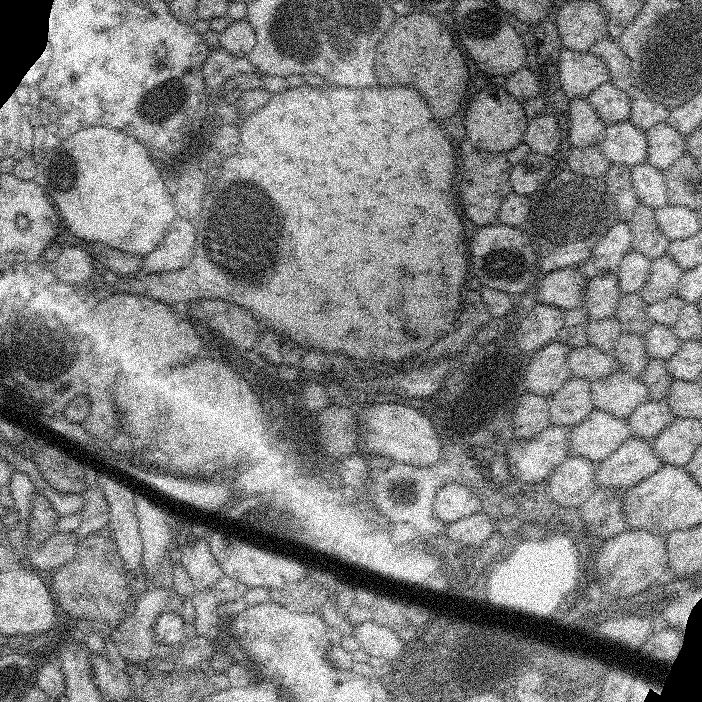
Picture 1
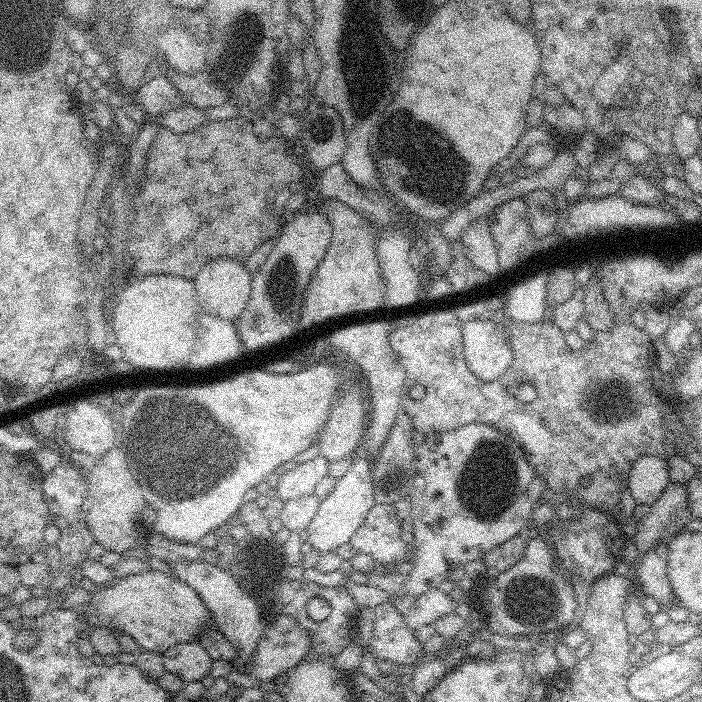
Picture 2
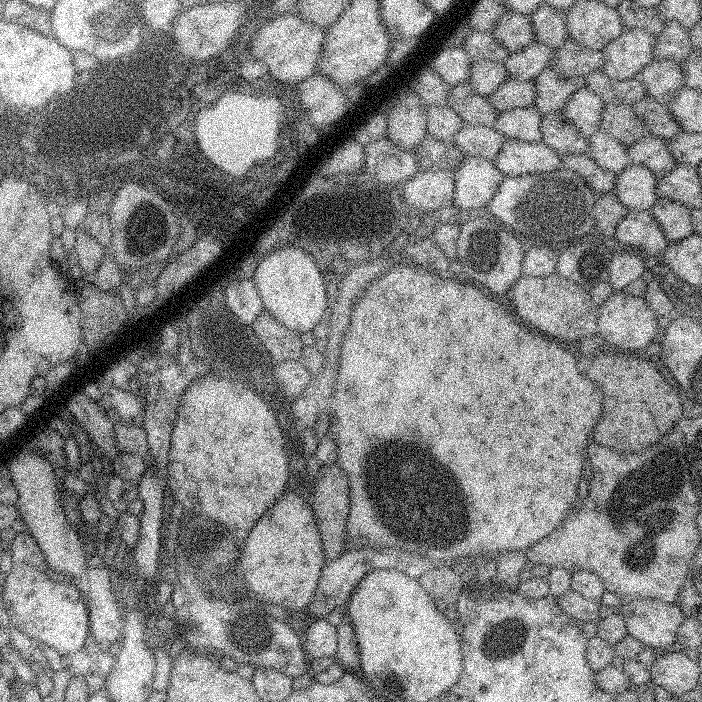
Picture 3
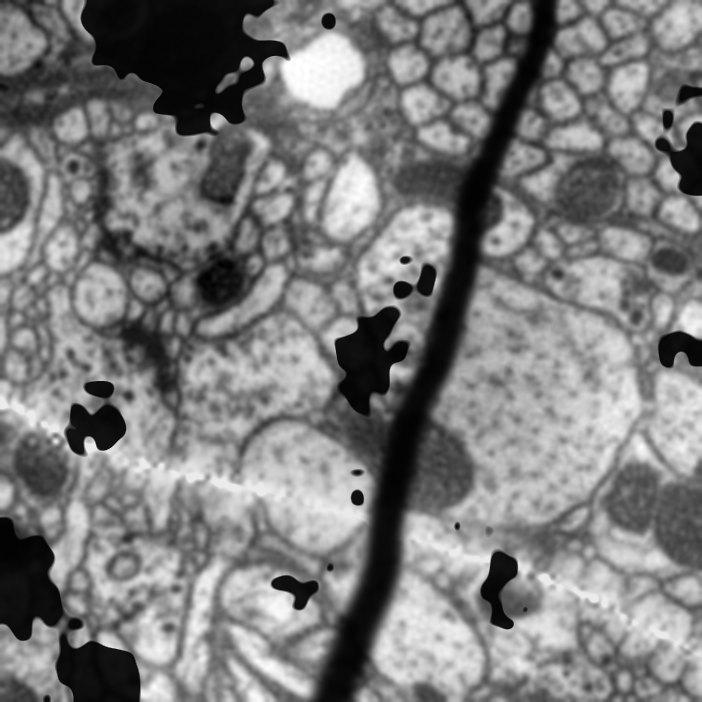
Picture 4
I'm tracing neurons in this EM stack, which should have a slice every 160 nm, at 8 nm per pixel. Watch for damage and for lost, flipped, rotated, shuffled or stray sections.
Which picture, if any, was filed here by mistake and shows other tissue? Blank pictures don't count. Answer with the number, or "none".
2

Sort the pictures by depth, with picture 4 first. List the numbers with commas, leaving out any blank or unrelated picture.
4, 1, 3

